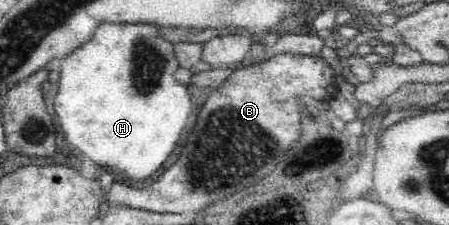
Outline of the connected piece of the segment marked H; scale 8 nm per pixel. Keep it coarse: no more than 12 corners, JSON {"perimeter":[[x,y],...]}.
{"perimeter":[[105,23],[61,60],[58,134],[144,183],[193,107],[173,45]]}

